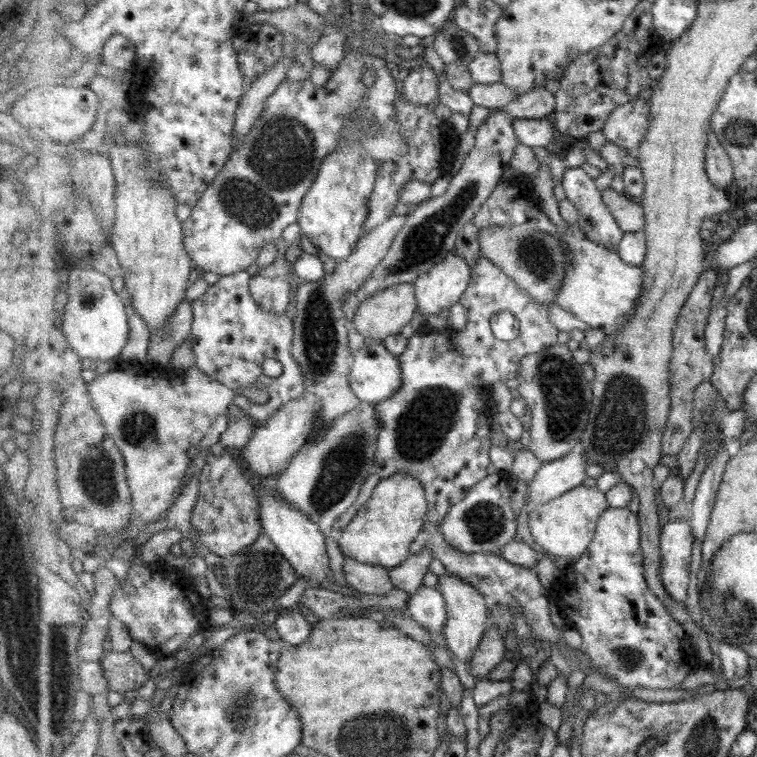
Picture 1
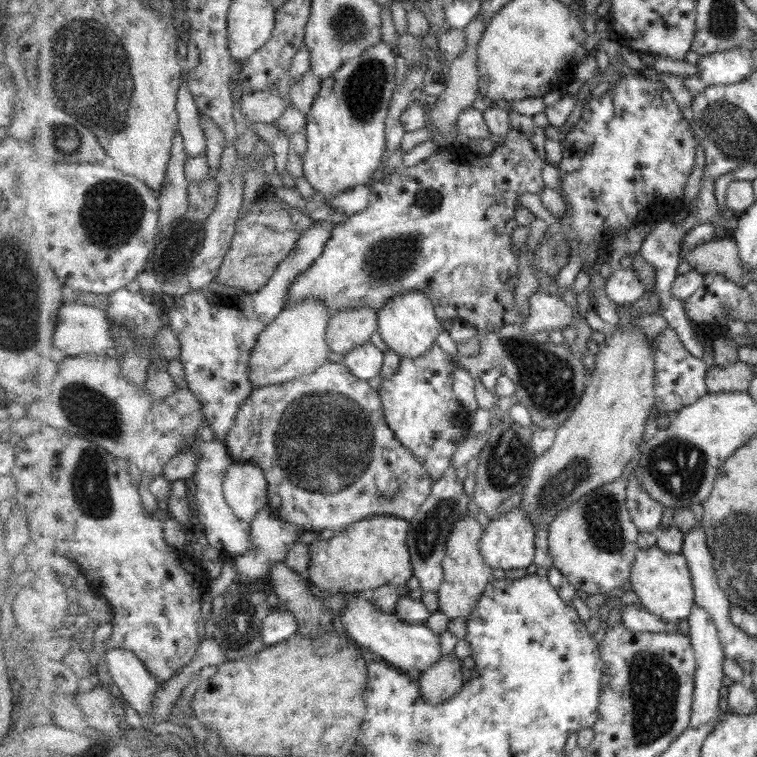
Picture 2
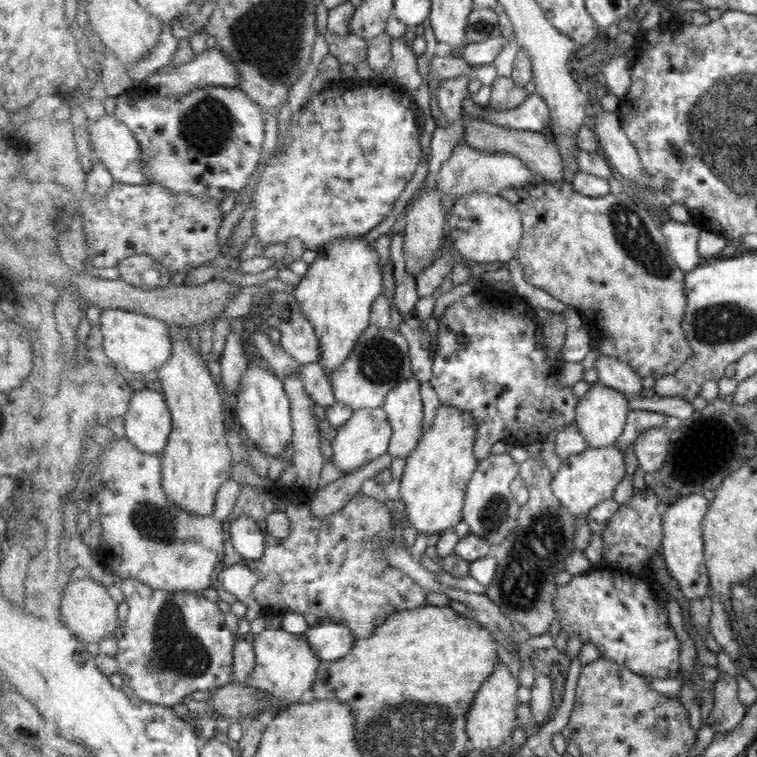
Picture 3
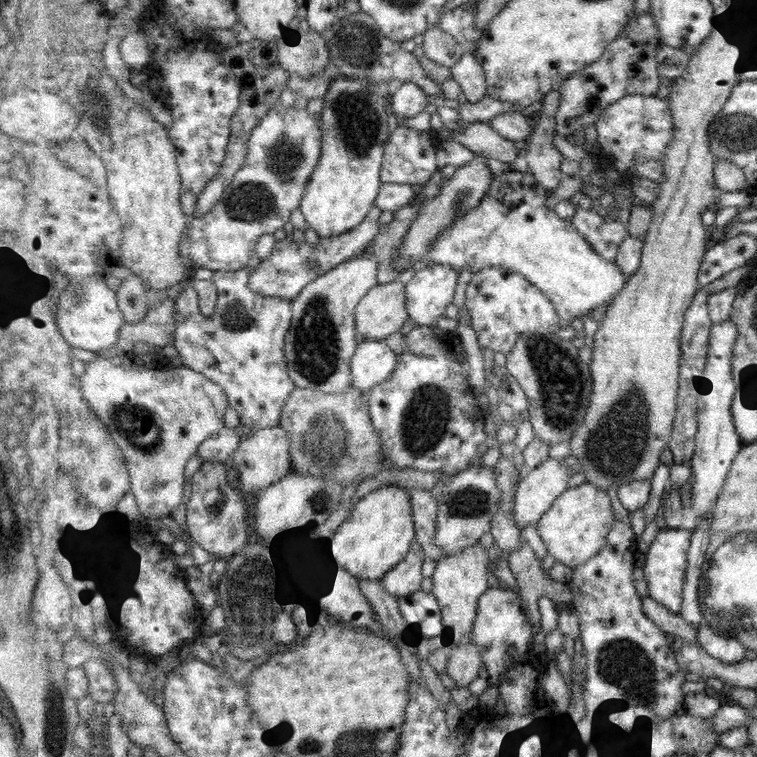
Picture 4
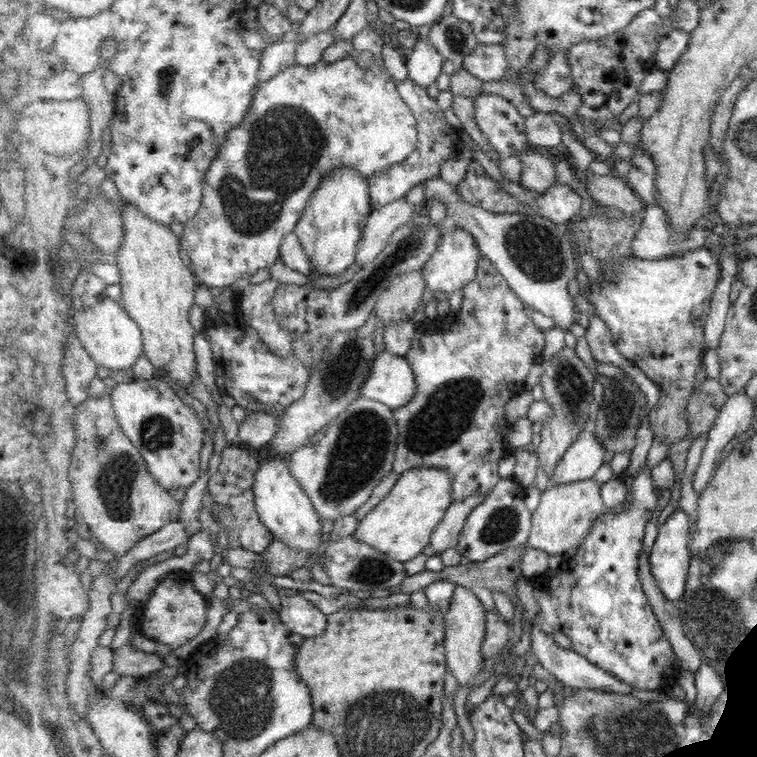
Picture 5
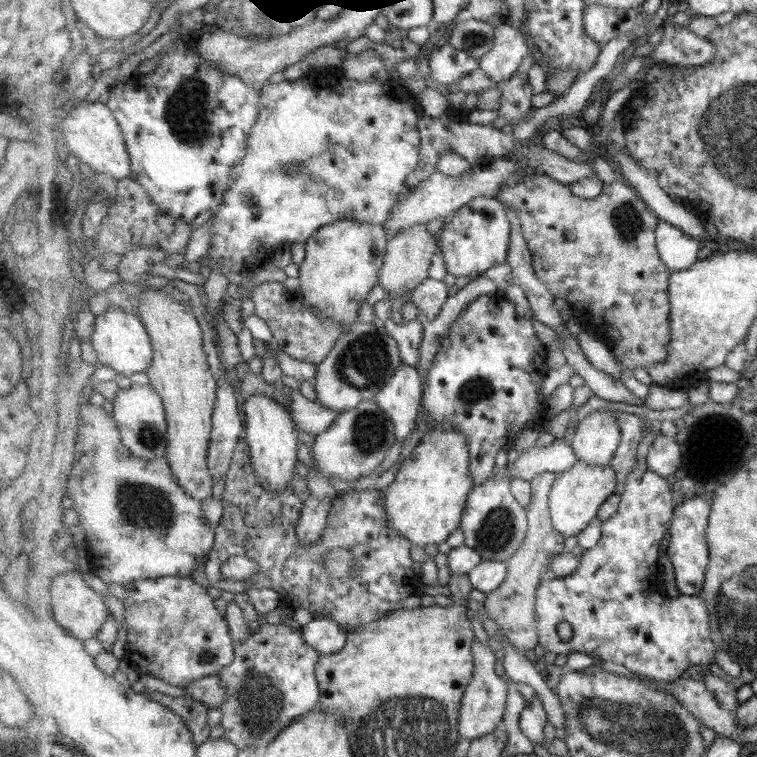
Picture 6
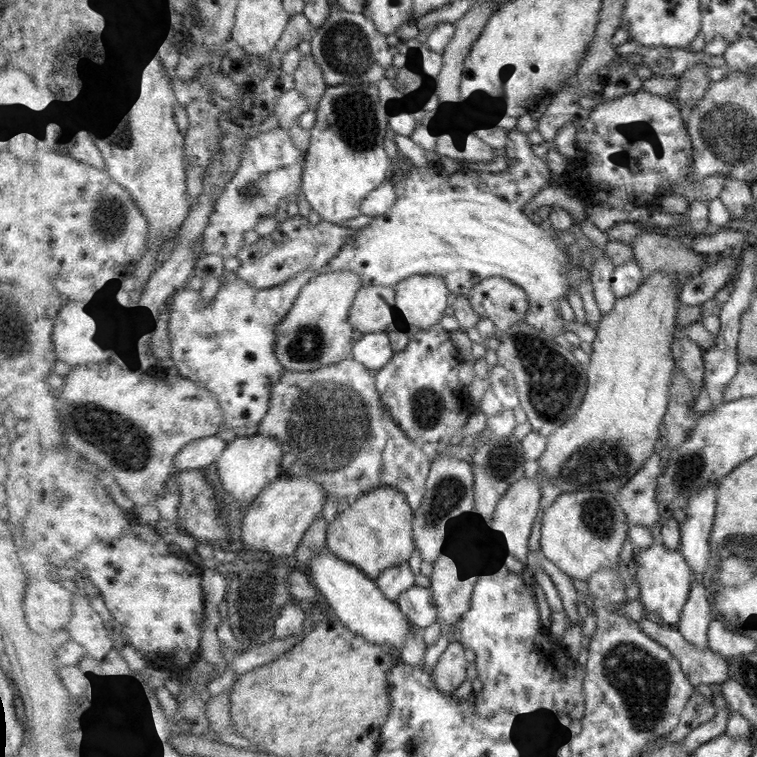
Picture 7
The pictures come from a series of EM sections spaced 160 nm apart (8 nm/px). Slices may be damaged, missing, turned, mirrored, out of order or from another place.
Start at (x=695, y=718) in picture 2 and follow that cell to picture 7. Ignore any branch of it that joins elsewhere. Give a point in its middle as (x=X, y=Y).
(x=697, y=617)

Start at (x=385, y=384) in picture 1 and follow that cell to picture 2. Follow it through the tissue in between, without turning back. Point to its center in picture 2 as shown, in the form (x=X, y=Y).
(x=366, y=362)

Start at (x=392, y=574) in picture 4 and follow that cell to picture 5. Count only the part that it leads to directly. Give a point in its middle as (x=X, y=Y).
(x=447, y=537)

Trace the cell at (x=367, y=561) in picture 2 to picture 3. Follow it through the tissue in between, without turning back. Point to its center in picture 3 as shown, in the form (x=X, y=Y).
(x=439, y=473)

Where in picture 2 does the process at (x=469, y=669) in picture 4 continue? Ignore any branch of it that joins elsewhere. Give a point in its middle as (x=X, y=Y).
(x=441, y=683)

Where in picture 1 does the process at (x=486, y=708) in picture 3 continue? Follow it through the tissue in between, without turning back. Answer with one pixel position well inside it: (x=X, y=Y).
(x=468, y=617)

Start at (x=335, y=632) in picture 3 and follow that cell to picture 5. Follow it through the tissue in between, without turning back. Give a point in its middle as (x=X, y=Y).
(x=303, y=618)

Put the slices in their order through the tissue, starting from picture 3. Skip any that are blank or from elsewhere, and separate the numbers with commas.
3, 6, 5, 1, 4, 7, 2

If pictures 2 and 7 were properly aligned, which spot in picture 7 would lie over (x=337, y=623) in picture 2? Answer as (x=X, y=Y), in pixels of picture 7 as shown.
(x=340, y=623)

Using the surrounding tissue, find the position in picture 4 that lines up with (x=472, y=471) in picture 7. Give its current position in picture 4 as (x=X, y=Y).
(x=477, y=478)

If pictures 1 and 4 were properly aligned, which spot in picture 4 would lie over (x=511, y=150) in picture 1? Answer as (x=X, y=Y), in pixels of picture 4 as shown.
(x=507, y=150)

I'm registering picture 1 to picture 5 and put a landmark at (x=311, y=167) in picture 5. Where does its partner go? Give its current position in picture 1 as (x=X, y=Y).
(x=313, y=174)

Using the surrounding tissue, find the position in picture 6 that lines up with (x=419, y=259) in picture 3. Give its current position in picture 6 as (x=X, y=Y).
(x=414, y=261)

